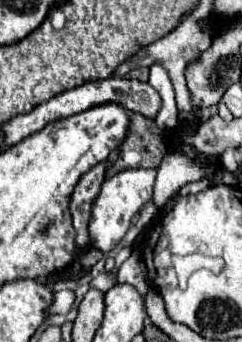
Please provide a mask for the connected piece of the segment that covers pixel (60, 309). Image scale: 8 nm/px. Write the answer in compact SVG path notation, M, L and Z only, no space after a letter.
M60 290L54 294L52 304L44 310L44 314L66 314L74 304L74 292L72 290Z

